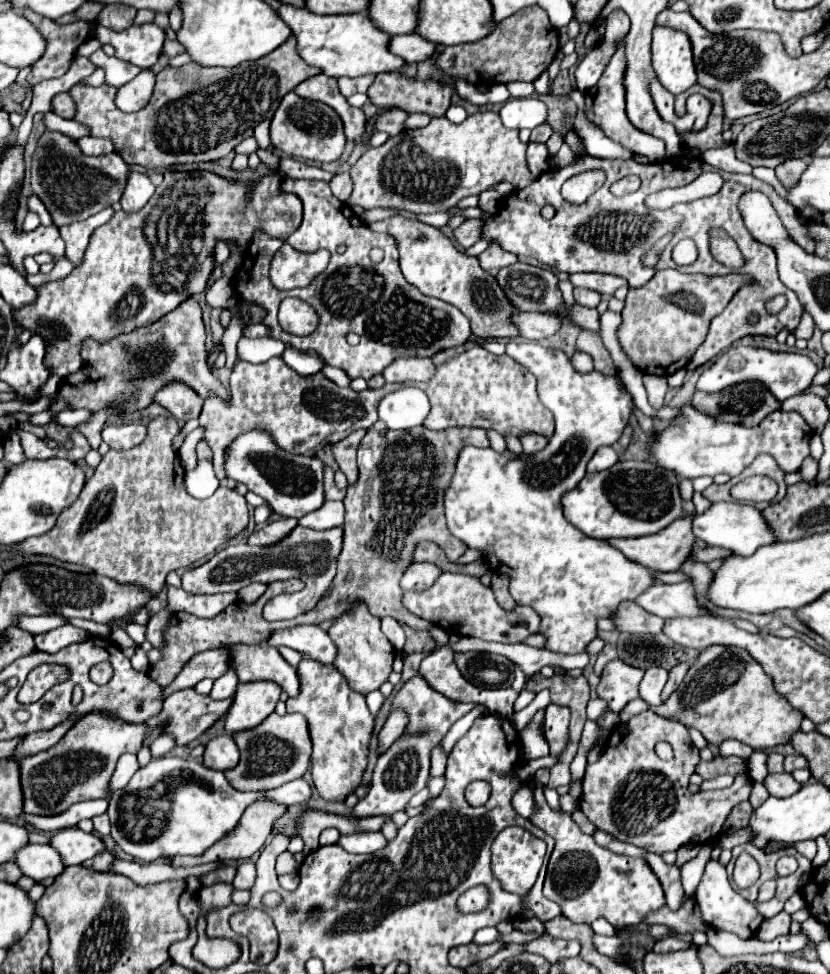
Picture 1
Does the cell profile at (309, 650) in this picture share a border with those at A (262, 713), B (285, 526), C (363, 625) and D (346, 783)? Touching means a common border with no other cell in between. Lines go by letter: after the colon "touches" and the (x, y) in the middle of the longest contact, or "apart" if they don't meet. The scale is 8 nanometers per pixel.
A: apart
B: apart
C: touches (335, 646)
D: touches (318, 661)

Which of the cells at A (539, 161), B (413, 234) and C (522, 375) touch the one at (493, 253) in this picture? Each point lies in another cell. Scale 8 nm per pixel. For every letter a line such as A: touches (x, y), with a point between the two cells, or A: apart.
A: apart
B: touches (484, 269)
C: apart

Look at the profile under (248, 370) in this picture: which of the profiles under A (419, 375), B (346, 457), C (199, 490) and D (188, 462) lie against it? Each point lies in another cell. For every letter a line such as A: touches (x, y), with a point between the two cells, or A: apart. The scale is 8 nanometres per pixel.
A: touches (395, 382)
B: touches (348, 434)
C: touches (214, 471)
D: touches (202, 431)

